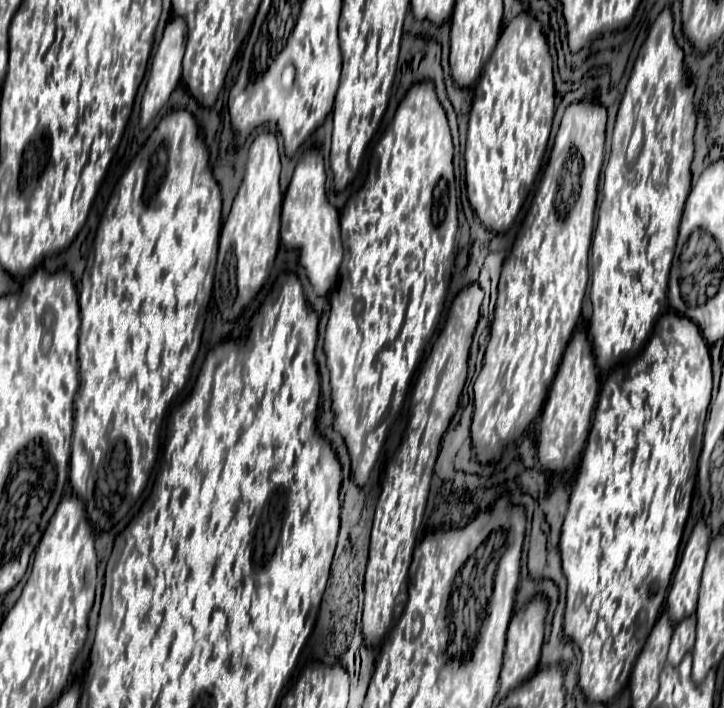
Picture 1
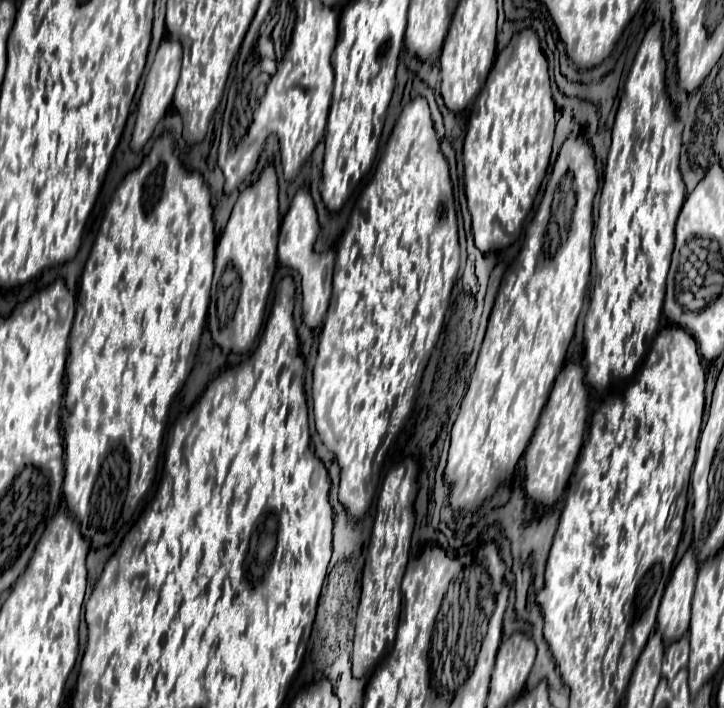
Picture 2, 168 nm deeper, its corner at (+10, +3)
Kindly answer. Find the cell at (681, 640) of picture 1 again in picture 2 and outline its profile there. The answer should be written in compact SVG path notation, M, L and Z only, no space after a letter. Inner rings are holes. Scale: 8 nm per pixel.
M688 637L672 643L666 647L666 653L664 653L664 665L662 665L662 675L666 677L666 681L670 683L676 673L688 665Z

